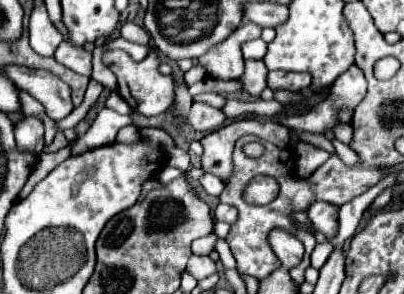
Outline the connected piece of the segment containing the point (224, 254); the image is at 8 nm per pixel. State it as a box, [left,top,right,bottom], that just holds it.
[214,239,236,267]

